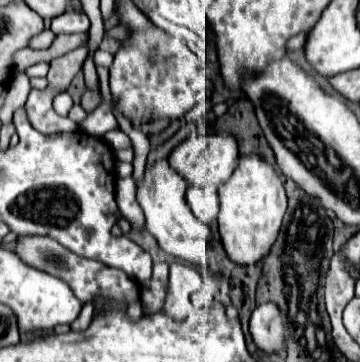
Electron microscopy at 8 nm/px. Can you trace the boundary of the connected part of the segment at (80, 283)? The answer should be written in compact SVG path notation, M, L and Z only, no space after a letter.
M40 235L20 237L16 255L32 267L44 269L46 273L52 273L52 275L60 277L62 281L68 281L68 285L72 285L72 291L76 293L76 297L80 297L84 303L94 301L96 297L110 297L110 299L116 299L116 301L128 305L132 299L136 299L140 295L140 285L136 281L132 281L124 271L108 267L100 261L78 257L50 237L40 237Z

